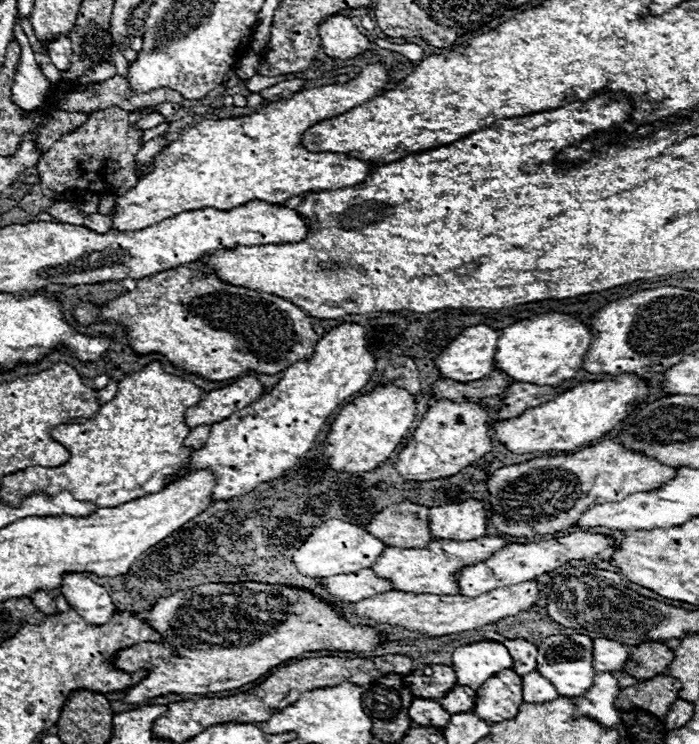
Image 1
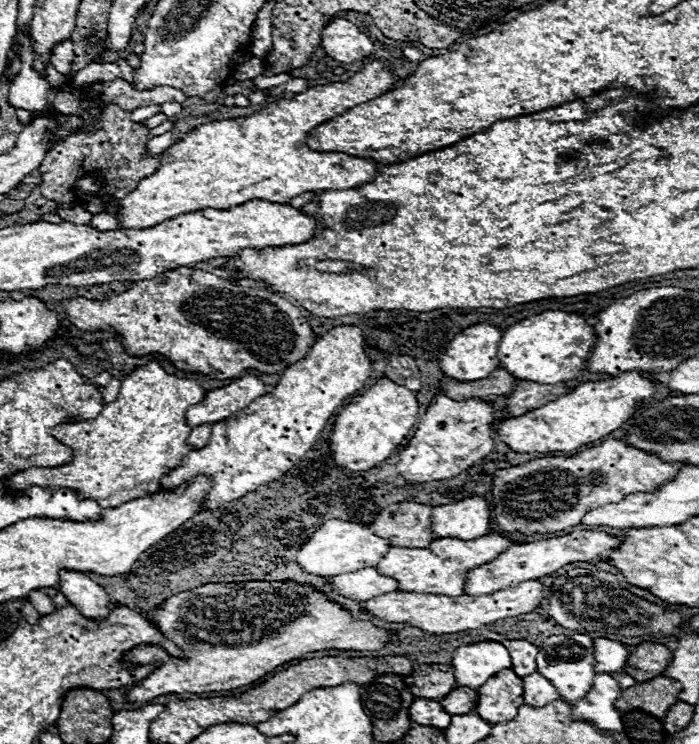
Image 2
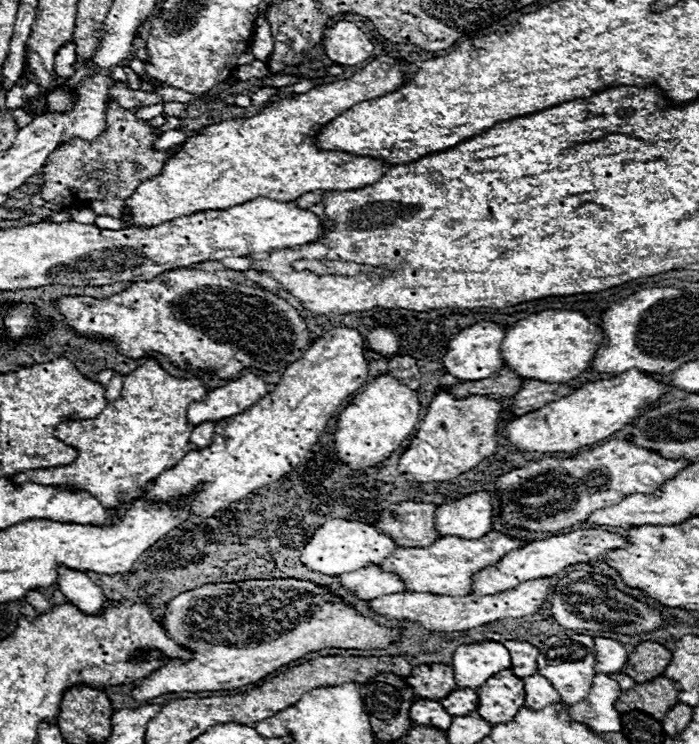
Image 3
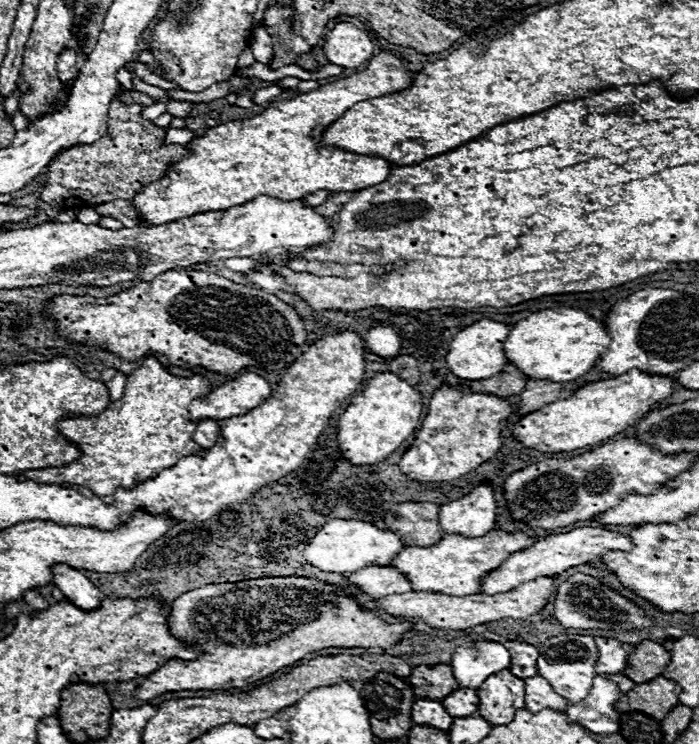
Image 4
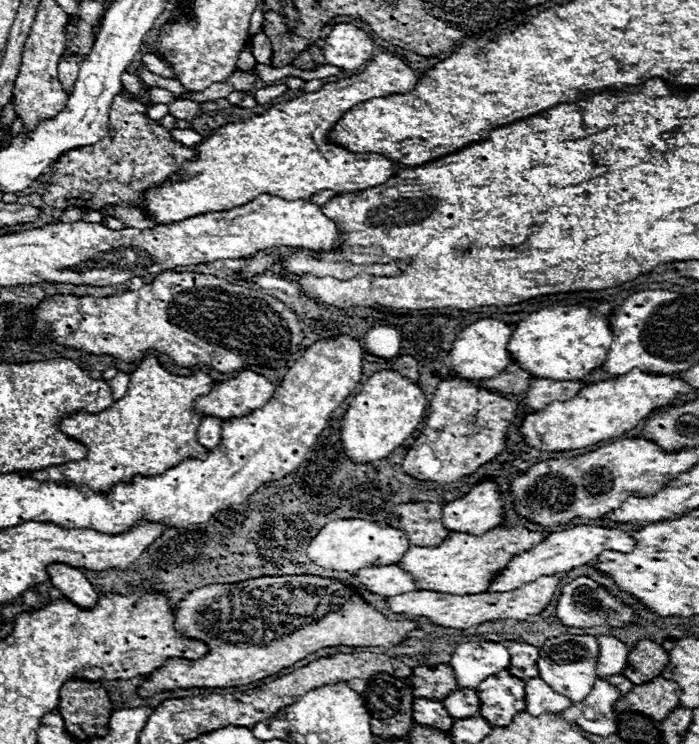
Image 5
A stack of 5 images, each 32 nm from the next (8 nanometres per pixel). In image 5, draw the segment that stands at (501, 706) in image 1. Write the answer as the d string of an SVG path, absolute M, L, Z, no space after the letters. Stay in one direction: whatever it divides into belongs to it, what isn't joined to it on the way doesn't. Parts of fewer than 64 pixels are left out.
M498 672L476 688L480 698L480 716L492 726L508 726L518 710L526 710L524 680L510 672Z

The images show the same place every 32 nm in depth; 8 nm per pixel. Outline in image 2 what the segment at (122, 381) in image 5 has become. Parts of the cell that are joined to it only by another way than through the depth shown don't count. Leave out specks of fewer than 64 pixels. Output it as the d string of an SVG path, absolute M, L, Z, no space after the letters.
M112 378L110 384L102 388L102 400L104 400L104 402L112 402L112 400L118 396L118 390L120 390L120 380Z

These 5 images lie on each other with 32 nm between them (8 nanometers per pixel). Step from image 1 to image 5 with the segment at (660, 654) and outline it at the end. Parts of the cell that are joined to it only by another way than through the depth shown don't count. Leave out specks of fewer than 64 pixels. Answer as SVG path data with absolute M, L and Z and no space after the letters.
M642 640L630 652L628 664L622 674L628 676L628 680L632 680L632 684L644 684L644 682L660 676L664 666L668 664L668 660L670 660L670 656L660 644Z

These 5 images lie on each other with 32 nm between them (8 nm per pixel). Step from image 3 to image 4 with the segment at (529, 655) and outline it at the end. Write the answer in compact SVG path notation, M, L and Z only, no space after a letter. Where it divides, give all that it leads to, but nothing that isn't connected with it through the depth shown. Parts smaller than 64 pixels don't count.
M506 640L506 648L512 658L512 668L510 672L516 672L520 678L536 676L536 660L538 660L538 648L528 644L528 642L518 642L518 640Z

